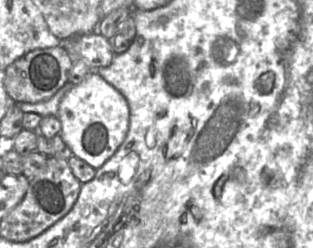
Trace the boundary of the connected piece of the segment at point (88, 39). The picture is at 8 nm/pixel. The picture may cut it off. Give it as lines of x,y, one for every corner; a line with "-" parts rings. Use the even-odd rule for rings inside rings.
92,32
80,37
73,37
75,40
75,58
83,59
91,68
100,69
109,66
115,54
110,45
109,39
100,33

